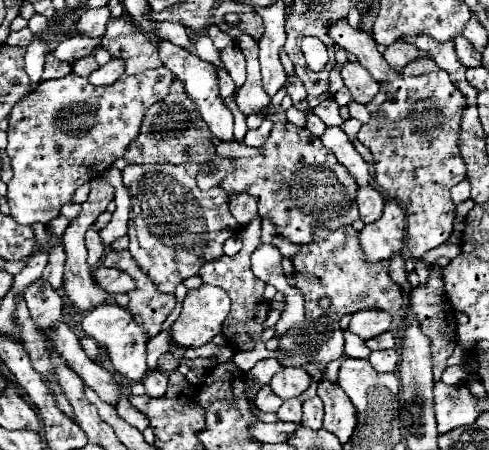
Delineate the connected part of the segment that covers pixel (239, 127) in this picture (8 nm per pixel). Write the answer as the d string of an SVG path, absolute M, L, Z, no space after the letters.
M227 98L225 100L227 108L231 110L234 116L234 133L242 133L242 141L249 130L246 123L246 116L239 110L237 104L235 104L235 98Z

